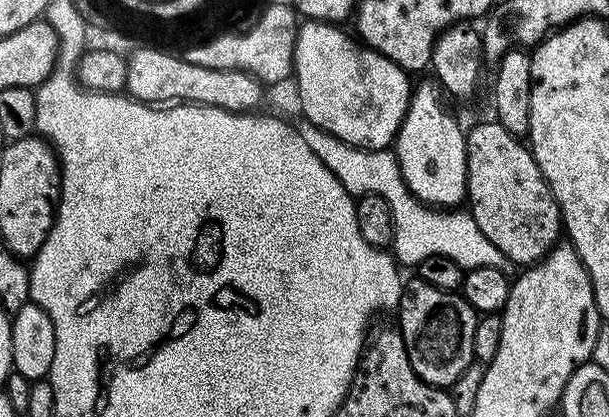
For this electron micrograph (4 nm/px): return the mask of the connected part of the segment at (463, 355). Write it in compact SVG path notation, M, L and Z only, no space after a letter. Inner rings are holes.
M412 277L412 280L407 280L404 283L404 291L400 294L400 305L398 308L398 316L400 315L400 323L398 322L398 330L402 333L402 337L406 341L406 349L410 357L410 365L414 365L414 373L418 373L418 377L423 383L428 383L431 387L451 388L453 385L461 382L465 378L468 366L473 366L474 363L474 329L478 313L472 308L468 302L464 300L464 296L454 291L443 291L442 289L434 289L434 285L426 285L426 281L422 281L419 277Z

